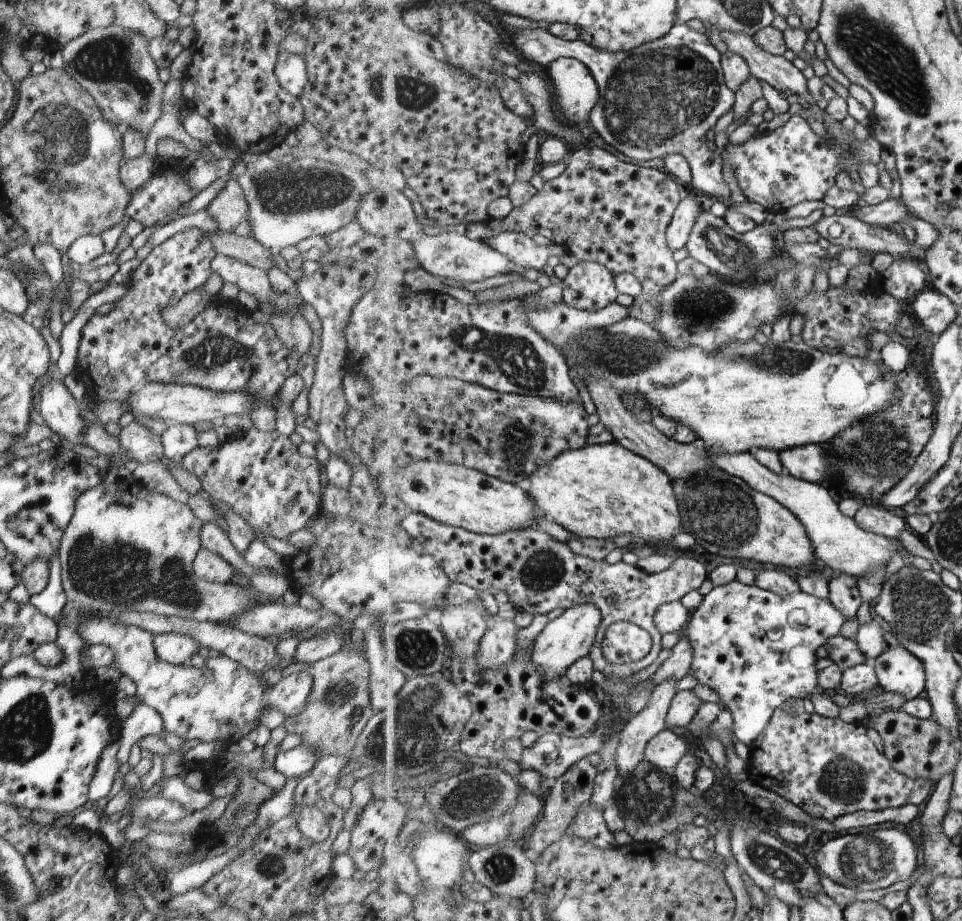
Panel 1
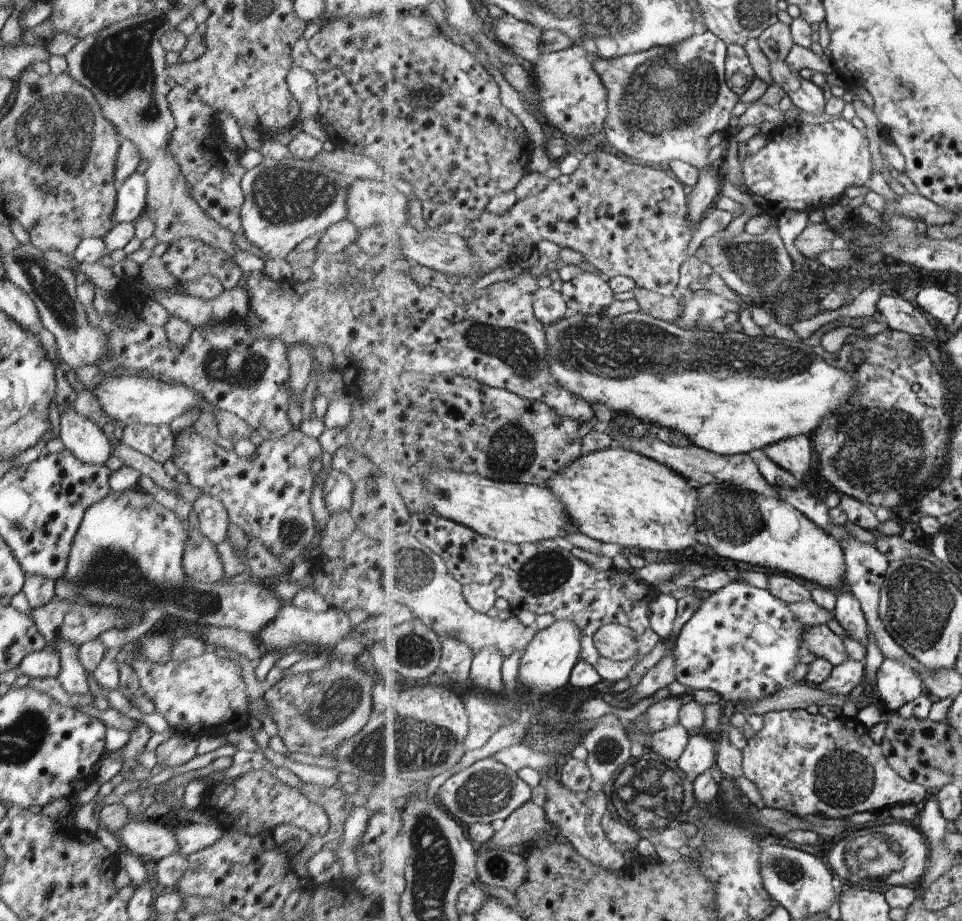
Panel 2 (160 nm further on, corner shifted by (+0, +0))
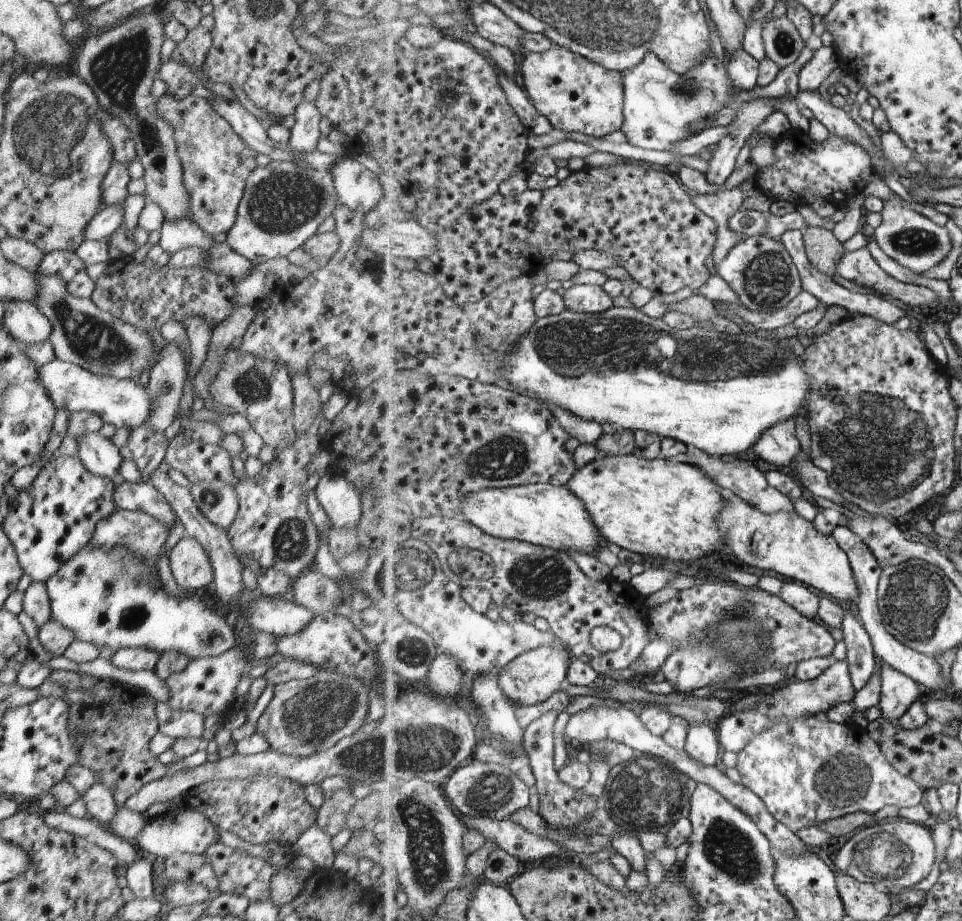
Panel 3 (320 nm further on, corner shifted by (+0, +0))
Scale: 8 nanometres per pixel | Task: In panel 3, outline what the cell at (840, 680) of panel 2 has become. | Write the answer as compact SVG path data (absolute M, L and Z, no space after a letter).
M836 660L817 678L793 682L785 687L772 689L763 696L762 700L759 700L756 707L727 715L719 720L716 731L723 749L740 753L758 734L765 729L770 729L778 721L805 719L819 714L819 712L827 714L833 707L855 700L856 691L848 662Z

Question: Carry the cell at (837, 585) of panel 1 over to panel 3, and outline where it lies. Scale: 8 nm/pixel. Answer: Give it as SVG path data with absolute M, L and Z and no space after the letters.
M845 613L843 621L843 640L848 648L848 662L852 681L857 691L867 686L877 668L874 646L865 625L857 616Z

